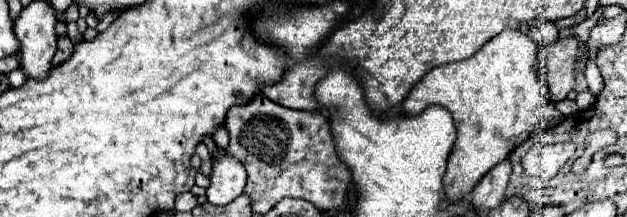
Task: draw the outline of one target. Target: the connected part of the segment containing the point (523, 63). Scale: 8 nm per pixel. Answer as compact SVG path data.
M504 29L476 55L438 65L428 71L402 103L402 113L418 115L428 105L444 105L456 123L458 139L448 157L444 189L450 201L466 199L480 177L504 161L530 135L554 129L564 115L550 101L548 87L540 75L538 43L518 31Z

